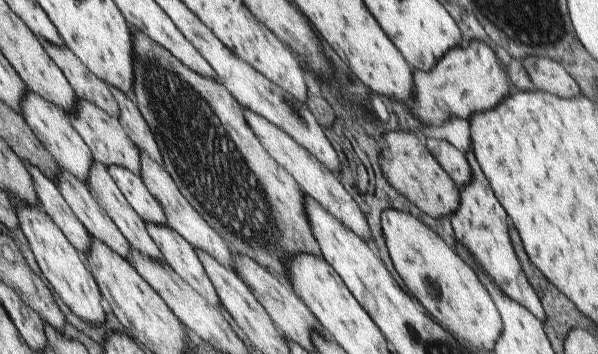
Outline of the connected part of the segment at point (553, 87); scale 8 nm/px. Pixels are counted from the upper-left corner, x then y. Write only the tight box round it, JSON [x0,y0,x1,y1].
[521,56,581,100]

